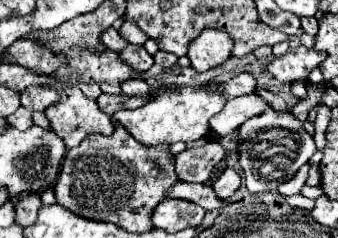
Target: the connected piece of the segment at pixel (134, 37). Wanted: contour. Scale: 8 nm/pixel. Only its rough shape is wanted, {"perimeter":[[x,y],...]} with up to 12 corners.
{"perimeter":[[124,20],[120,36],[144,44],[148,36],[132,20]]}

